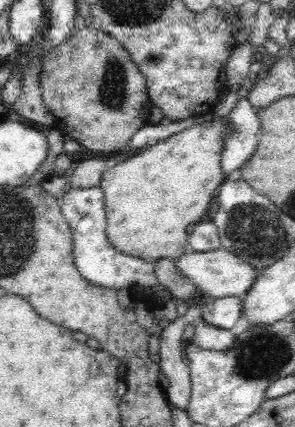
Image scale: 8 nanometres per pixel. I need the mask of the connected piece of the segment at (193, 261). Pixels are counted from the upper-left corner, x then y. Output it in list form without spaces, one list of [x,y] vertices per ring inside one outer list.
[[[223,246],[208,252],[191,251],[191,255],[185,254],[184,257],[177,259],[176,265],[184,277],[195,281],[197,290],[201,289],[201,295],[205,293],[216,299],[231,297],[231,295],[244,297],[258,279],[256,269],[253,269],[249,262],[227,251]]]

